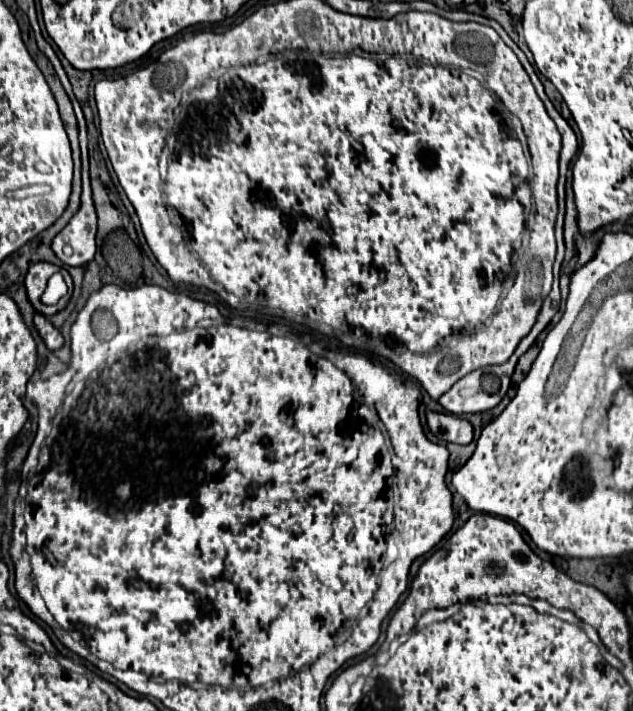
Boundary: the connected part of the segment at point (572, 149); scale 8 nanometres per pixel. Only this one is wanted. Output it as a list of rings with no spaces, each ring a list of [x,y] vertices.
[[[538,75],[530,77],[536,91],[538,91],[538,97],[542,99],[542,103],[546,105],[550,117],[554,119],[554,123],[558,125],[558,131],[562,133],[562,153],[560,153],[560,181],[558,181],[558,205],[560,205],[560,211],[558,211],[558,219],[562,217],[562,213],[566,213],[566,207],[564,207],[564,199],[566,199],[566,193],[564,193],[564,185],[566,185],[566,171],[568,171],[568,163],[570,159],[576,155],[578,151],[578,139],[576,139],[576,133],[572,131],[572,127],[568,125],[568,121],[556,111],[556,107],[552,105],[552,101],[548,99],[548,95],[544,93],[544,85],[542,81],[538,79]]]

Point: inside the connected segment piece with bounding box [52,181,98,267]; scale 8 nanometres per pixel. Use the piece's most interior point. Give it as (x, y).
(80, 234)

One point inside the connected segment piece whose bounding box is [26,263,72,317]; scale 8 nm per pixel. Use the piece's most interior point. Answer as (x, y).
(38, 275)

